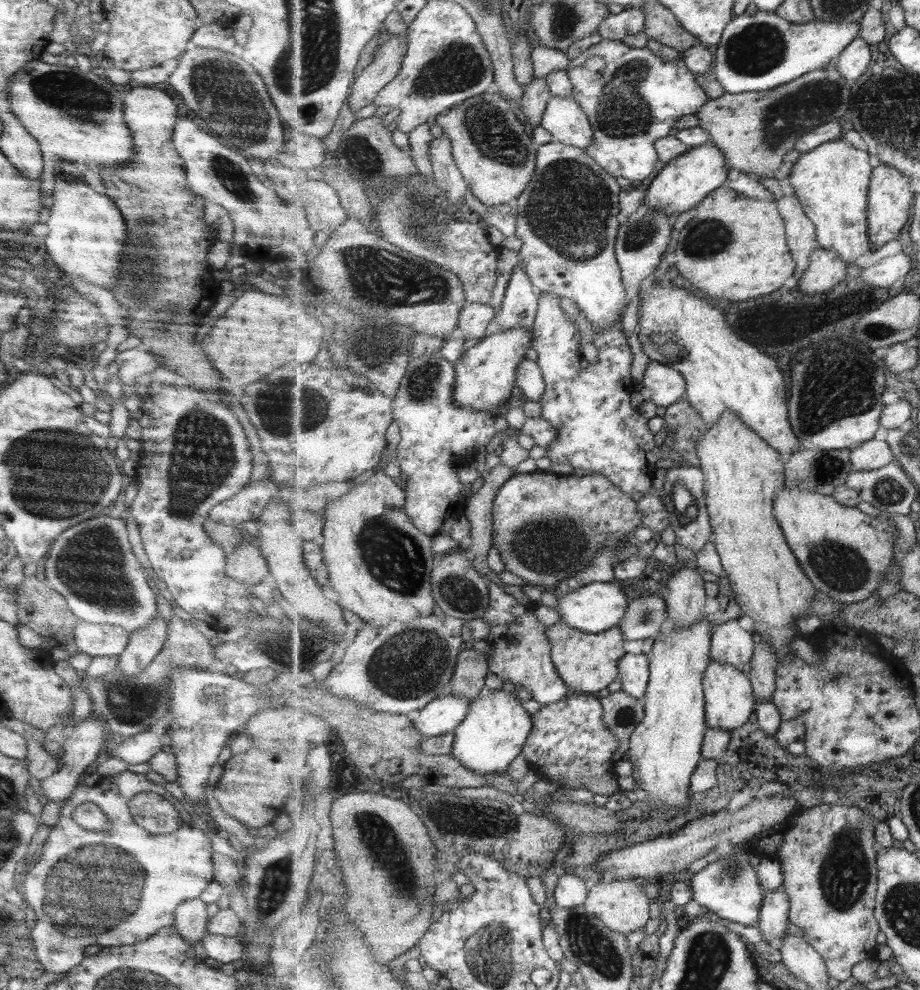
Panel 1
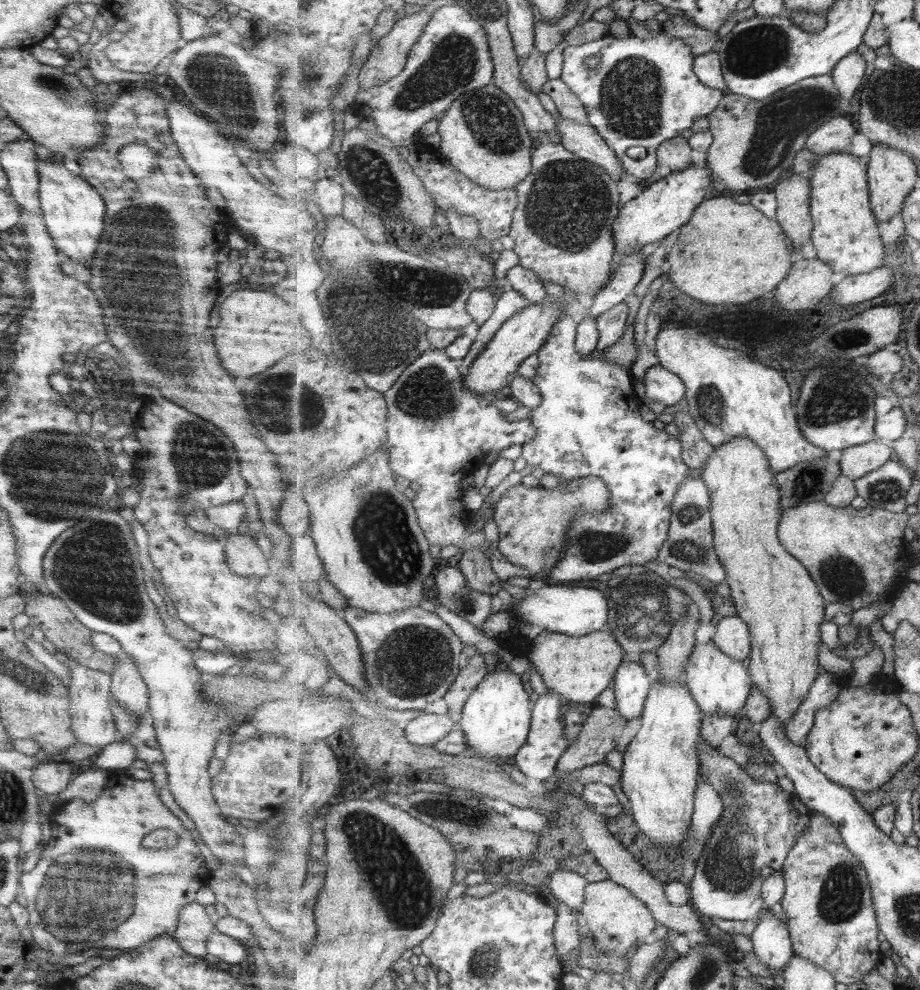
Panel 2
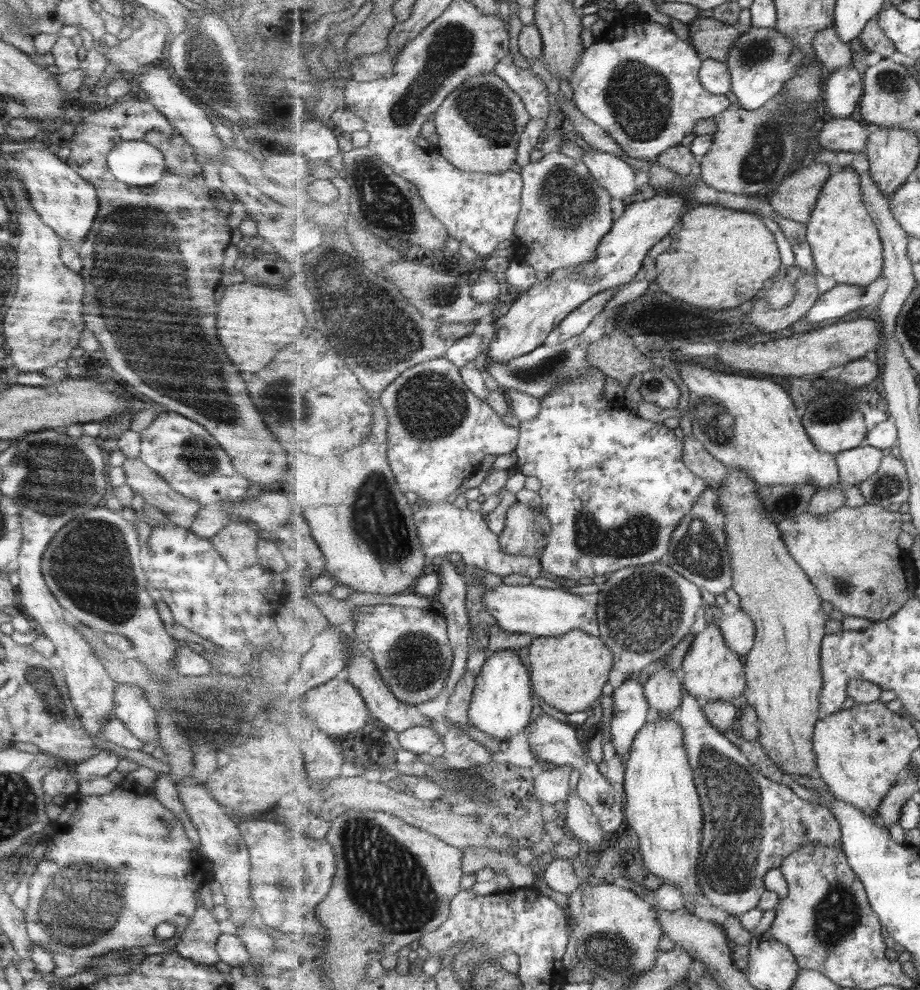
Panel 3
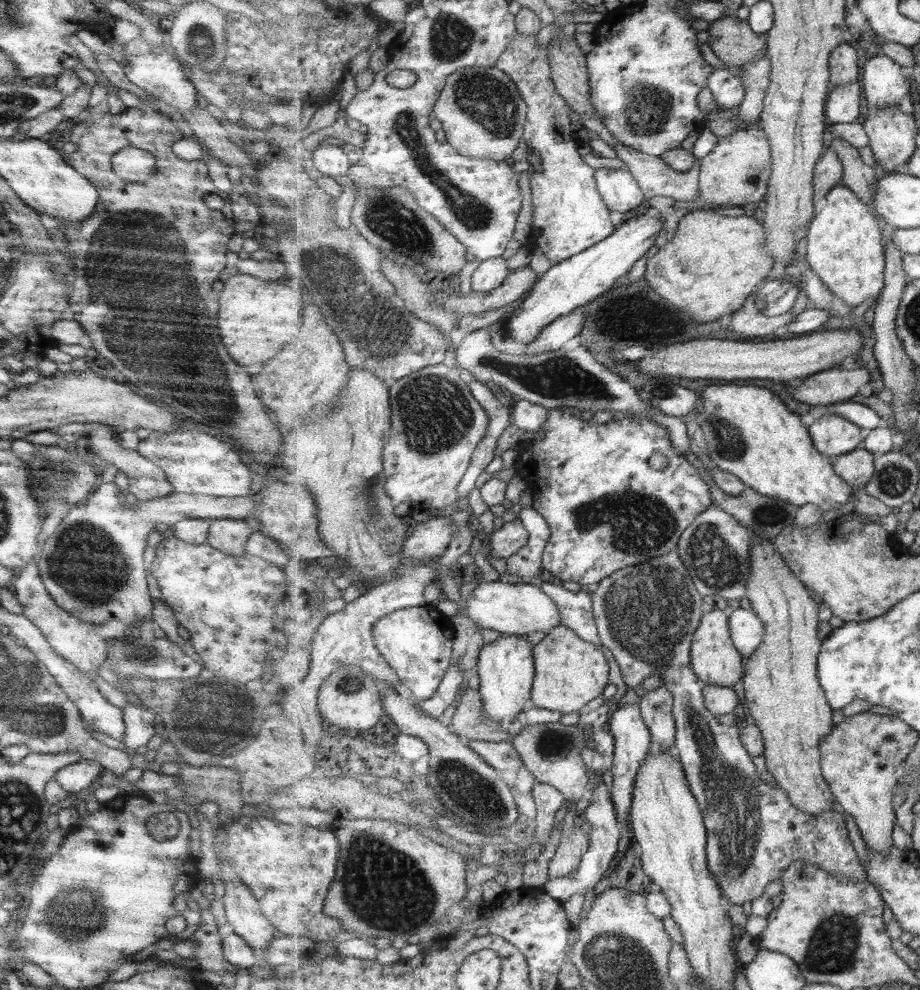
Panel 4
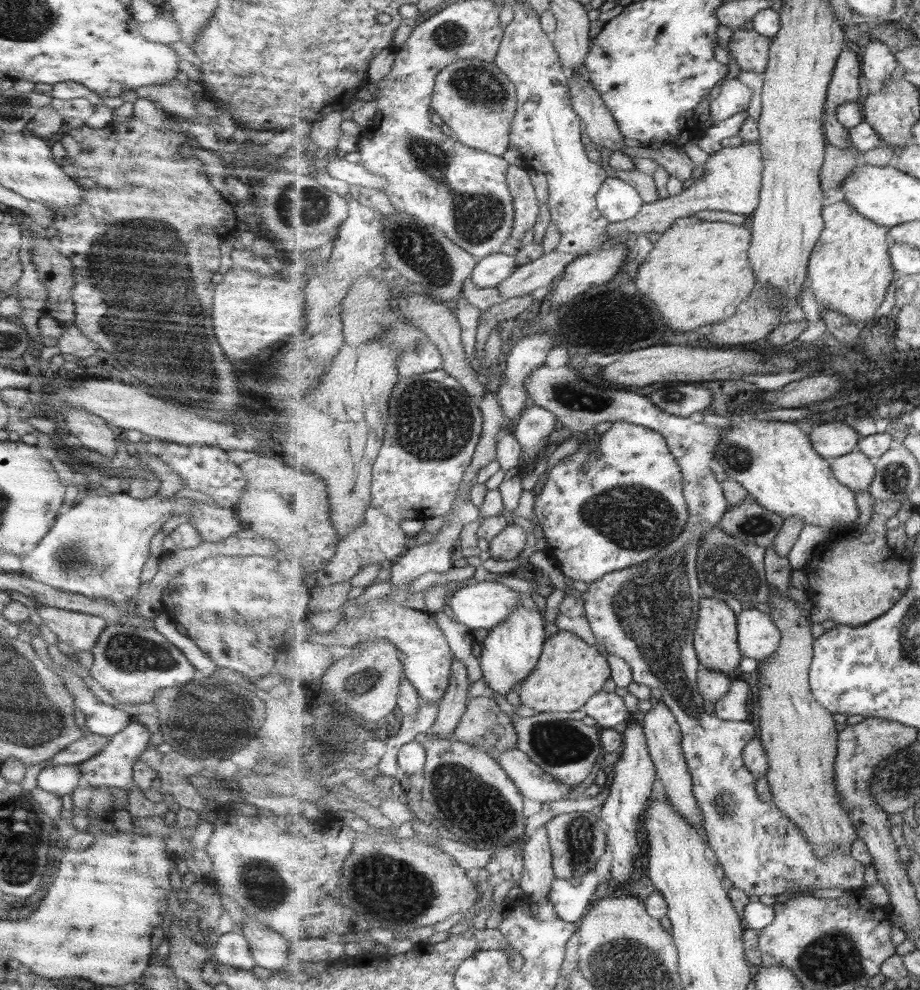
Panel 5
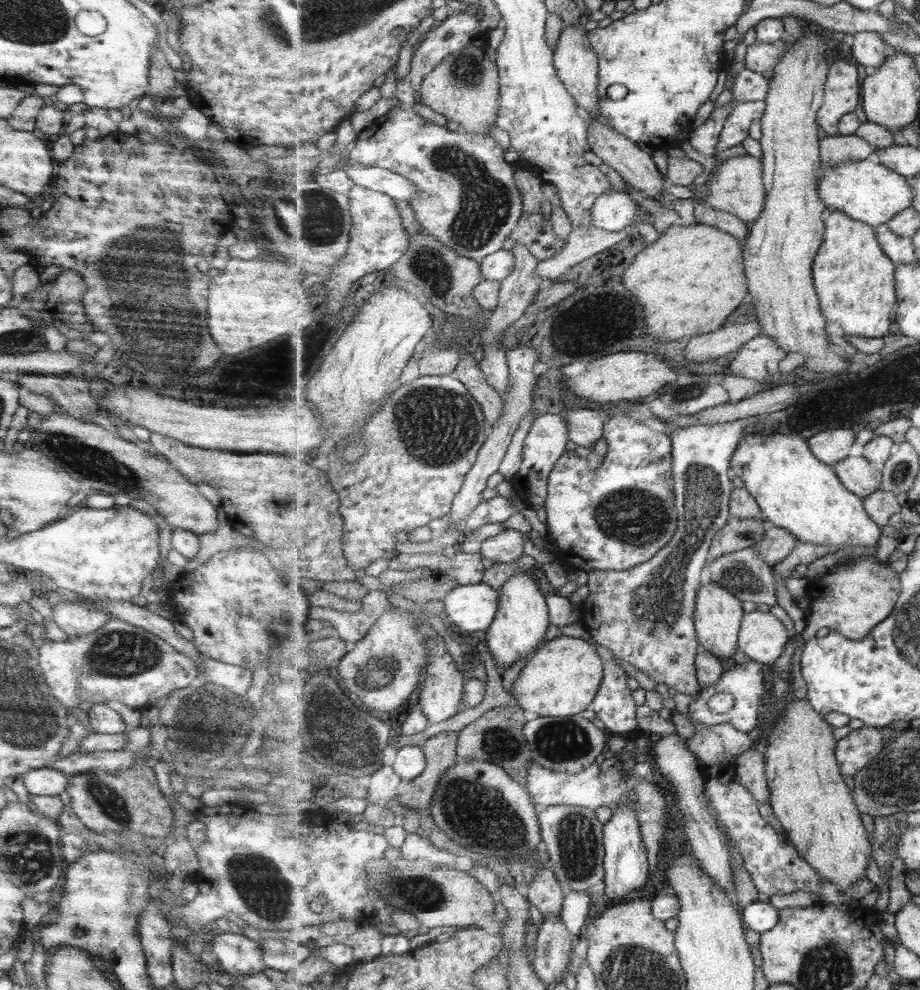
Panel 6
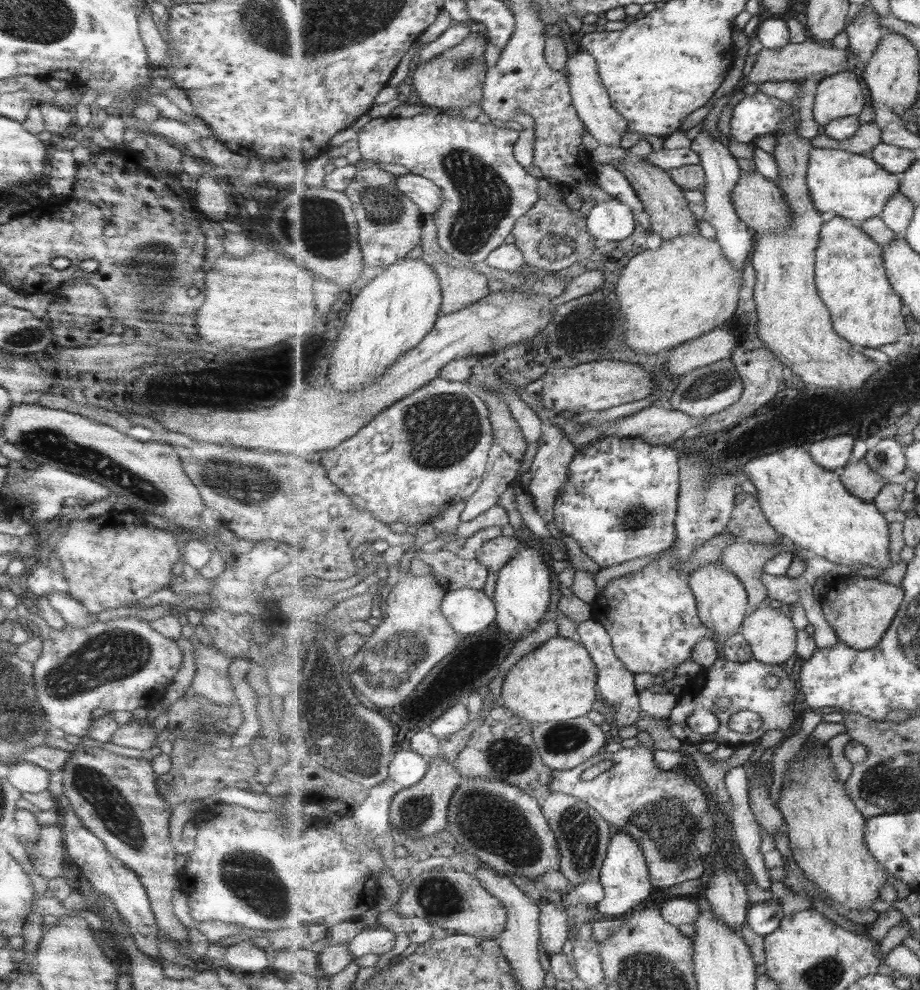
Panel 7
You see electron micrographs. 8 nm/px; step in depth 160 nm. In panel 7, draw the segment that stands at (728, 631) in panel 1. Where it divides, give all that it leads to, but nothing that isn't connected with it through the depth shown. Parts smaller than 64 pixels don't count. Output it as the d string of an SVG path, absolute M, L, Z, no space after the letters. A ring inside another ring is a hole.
M764 605L749 613L741 633L749 641L754 658L768 665L788 666L795 653L797 629L790 614Z

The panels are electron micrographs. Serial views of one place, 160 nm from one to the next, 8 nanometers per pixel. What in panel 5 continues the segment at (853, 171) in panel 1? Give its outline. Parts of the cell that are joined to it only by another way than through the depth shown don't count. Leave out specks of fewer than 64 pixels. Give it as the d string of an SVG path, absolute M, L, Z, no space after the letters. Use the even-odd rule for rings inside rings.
M845 200L824 206L824 232L817 241L816 248L808 264L808 278L811 288L815 291L816 297L825 307L846 314L849 318L863 321L872 325L879 306L883 304L886 296L889 296L889 284L896 276L896 270L892 265L890 254L890 230L889 227L881 226L869 218L865 218L850 202Z

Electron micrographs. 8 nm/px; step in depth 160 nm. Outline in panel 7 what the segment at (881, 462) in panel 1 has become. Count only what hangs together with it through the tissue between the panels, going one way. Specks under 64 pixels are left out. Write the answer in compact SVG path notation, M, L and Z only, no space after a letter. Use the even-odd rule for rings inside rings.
M866 462L851 463L844 469L837 470L841 481L854 495L872 503L888 484L881 474L877 474Z

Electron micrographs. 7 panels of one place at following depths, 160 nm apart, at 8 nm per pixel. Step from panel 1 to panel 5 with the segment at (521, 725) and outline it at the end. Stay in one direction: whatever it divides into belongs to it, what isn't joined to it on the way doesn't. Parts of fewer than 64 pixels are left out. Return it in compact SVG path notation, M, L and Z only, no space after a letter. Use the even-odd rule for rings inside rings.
M522 601L518 608L503 624L489 631L485 640L479 645L479 657L483 670L484 680L490 690L505 696L511 690L517 692L522 683L533 673L540 661L547 632L545 622L541 620L541 612L530 601Z

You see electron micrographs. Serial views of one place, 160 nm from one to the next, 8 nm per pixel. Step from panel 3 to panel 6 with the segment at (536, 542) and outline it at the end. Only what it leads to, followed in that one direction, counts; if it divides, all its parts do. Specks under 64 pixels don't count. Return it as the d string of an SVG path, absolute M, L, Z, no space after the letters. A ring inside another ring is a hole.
M517 530L501 532L488 539L480 552L488 563L514 563L525 559L525 536Z

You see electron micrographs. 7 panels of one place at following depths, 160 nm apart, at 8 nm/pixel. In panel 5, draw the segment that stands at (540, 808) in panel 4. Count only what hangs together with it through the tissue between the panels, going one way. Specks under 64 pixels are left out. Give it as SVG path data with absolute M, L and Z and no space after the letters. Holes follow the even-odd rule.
M543 825L526 839L522 850L525 861L520 888L524 896L535 902L551 900L549 892L557 876L553 871L553 855L547 827Z

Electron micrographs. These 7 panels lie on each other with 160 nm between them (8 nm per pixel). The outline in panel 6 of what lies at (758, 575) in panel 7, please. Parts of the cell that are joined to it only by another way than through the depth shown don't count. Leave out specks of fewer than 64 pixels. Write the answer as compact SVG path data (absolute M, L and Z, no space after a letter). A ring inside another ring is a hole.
M771 525L767 533L765 533L765 539L753 547L773 566L785 560L795 550L798 542L797 538L789 530Z

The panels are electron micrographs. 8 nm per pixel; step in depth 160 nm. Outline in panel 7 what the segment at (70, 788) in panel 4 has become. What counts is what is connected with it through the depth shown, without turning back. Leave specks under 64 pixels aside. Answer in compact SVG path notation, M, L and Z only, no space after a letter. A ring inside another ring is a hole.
M17 762L6 773L6 779L20 793L37 794L47 789L49 773L30 762Z

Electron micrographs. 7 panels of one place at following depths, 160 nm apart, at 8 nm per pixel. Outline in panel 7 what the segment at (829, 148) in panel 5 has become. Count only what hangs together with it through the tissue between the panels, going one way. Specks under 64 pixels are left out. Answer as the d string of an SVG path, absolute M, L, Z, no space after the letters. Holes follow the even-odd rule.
M875 121L870 123L861 122L860 129L848 139L834 139L827 133L822 132L819 136L811 138L814 147L833 148L837 150L849 150L855 154L872 156L873 149L883 143L882 130Z

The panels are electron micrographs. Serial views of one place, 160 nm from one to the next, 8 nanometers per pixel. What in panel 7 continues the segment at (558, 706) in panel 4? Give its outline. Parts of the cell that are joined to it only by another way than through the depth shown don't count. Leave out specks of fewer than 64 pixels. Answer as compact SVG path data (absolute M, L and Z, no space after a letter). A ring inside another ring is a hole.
M558 635L524 656L505 677L501 704L533 724L585 716L597 701L598 666L579 641Z

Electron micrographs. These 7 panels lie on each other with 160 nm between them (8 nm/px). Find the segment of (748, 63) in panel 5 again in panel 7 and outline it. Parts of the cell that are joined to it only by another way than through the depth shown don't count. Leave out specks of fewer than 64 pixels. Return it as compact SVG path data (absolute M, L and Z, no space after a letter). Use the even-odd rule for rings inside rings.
M811 38L803 41L801 44L789 44L787 47L781 48L781 50L770 50L763 47L758 54L748 77L742 78L734 86L736 92L741 91L747 81L751 83L764 83L767 81L783 82L815 79L821 82L828 76L833 76L849 69L847 52L845 50L839 50L839 48Z

